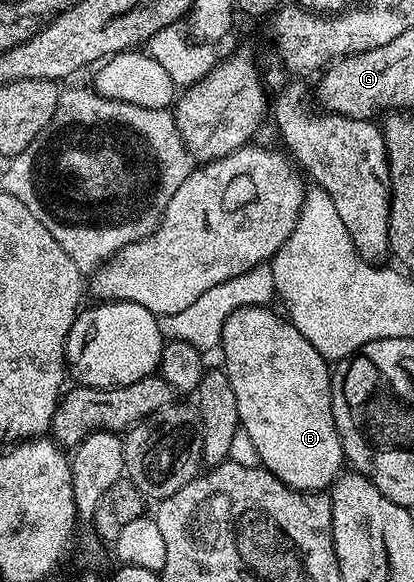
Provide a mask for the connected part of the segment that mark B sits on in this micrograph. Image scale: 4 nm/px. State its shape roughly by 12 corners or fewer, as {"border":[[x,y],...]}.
{"border":[[244,306],[219,354],[240,429],[293,490],[347,462],[331,366],[288,317]]}

